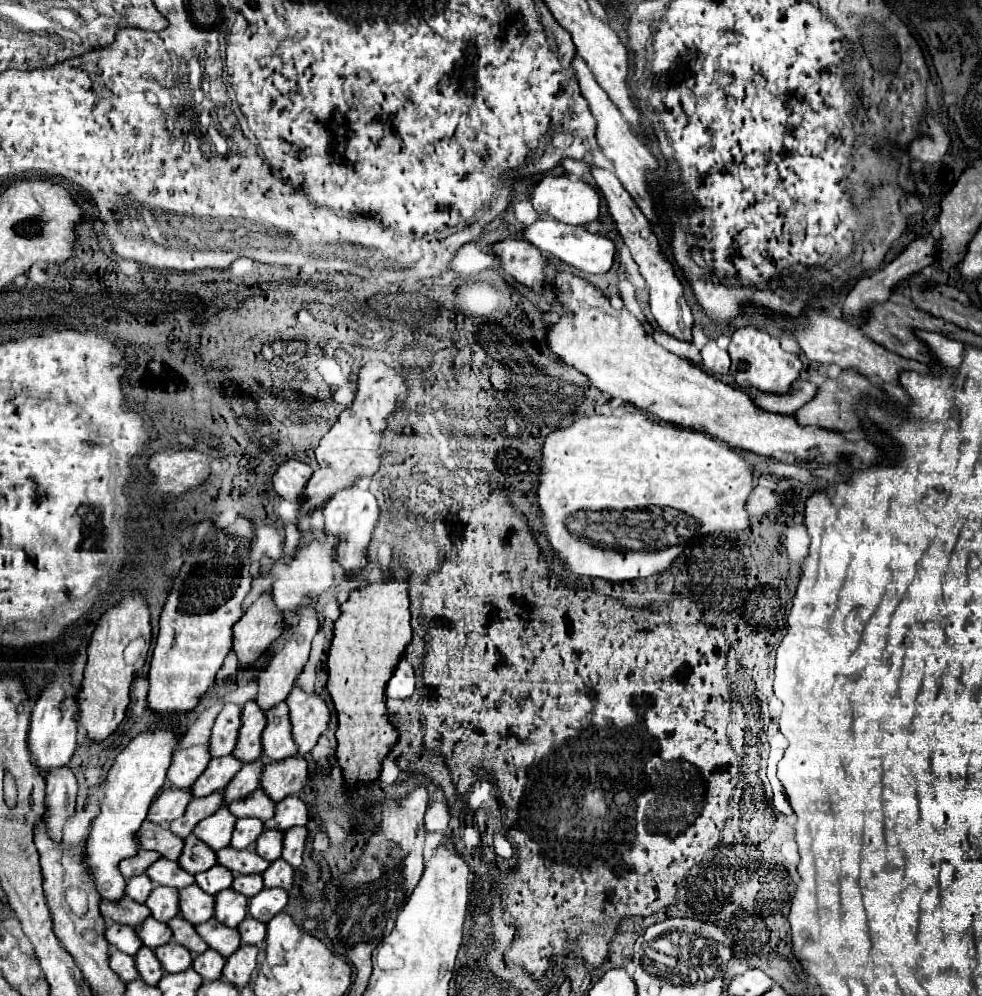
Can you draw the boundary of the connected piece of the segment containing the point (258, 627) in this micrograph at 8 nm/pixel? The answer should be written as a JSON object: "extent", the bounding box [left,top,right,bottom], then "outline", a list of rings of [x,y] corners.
{"extent":[233,594,283,672],"outline":[[[261,594],[233,626],[233,652],[241,664],[237,672],[243,672],[257,662],[271,642],[281,636],[283,626],[283,614],[275,608],[271,594]]]}

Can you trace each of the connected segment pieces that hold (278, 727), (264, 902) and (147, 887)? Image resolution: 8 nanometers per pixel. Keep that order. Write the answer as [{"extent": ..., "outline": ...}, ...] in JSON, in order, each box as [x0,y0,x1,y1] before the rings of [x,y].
[{"extent":[263,700,297,760],"outline":[[[285,700],[267,710],[267,726],[263,730],[263,754],[269,760],[283,760],[297,754],[297,744],[293,742],[289,726],[289,708]]]},{"extent":[249,888,289,922],"outline":[[[263,888],[249,900],[249,914],[261,922],[269,922],[287,906],[289,894],[283,888]]]},{"extent":[125,874,153,902],"outline":[[[141,874],[141,876],[137,876],[137,878],[129,878],[129,880],[127,880],[125,894],[127,894],[129,898],[133,898],[135,902],[145,902],[151,890],[153,890],[153,882],[149,882],[149,876]]]}]

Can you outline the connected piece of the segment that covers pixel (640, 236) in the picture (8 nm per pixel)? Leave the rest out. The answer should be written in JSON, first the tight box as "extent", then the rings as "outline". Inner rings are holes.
{"extent":[591,164,693,342],"outline":[[[591,164],[591,176],[595,178],[607,206],[609,206],[609,212],[617,224],[617,230],[619,234],[623,236],[625,244],[629,246],[631,250],[631,256],[633,260],[637,262],[639,266],[639,272],[641,276],[647,280],[647,288],[649,288],[649,306],[651,306],[651,314],[655,318],[655,322],[659,324],[659,328],[663,332],[669,332],[671,336],[675,336],[677,340],[683,340],[683,342],[691,342],[691,330],[693,330],[693,314],[691,314],[691,308],[685,300],[685,294],[683,294],[683,284],[681,280],[677,278],[675,270],[673,270],[673,264],[669,260],[665,260],[665,256],[661,256],[661,248],[659,248],[659,240],[649,224],[649,220],[641,214],[639,206],[633,202],[633,198],[629,196],[629,192],[621,186],[619,178],[607,170],[607,168],[599,168],[595,164]]]}

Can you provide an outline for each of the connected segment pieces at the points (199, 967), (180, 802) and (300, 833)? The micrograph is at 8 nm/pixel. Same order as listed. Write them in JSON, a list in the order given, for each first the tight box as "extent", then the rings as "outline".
[{"extent":[193,950,225,980],"outline":[[[207,950],[203,954],[197,954],[193,960],[193,970],[203,976],[203,980],[217,980],[221,978],[225,966],[225,958],[217,954],[215,950]]]},{"extent":[147,788,189,826],"outline":[[[189,788],[187,790],[163,790],[155,796],[155,800],[151,802],[147,820],[153,820],[155,824],[163,824],[167,826],[169,822],[173,822],[175,818],[181,818],[185,814],[185,808],[189,804]]]},{"extent":[283,826,309,868],"outline":[[[297,826],[297,828],[289,828],[283,840],[283,858],[293,866],[299,868],[303,862],[303,848],[305,848],[305,840],[307,840],[309,832],[305,826]]]}]

